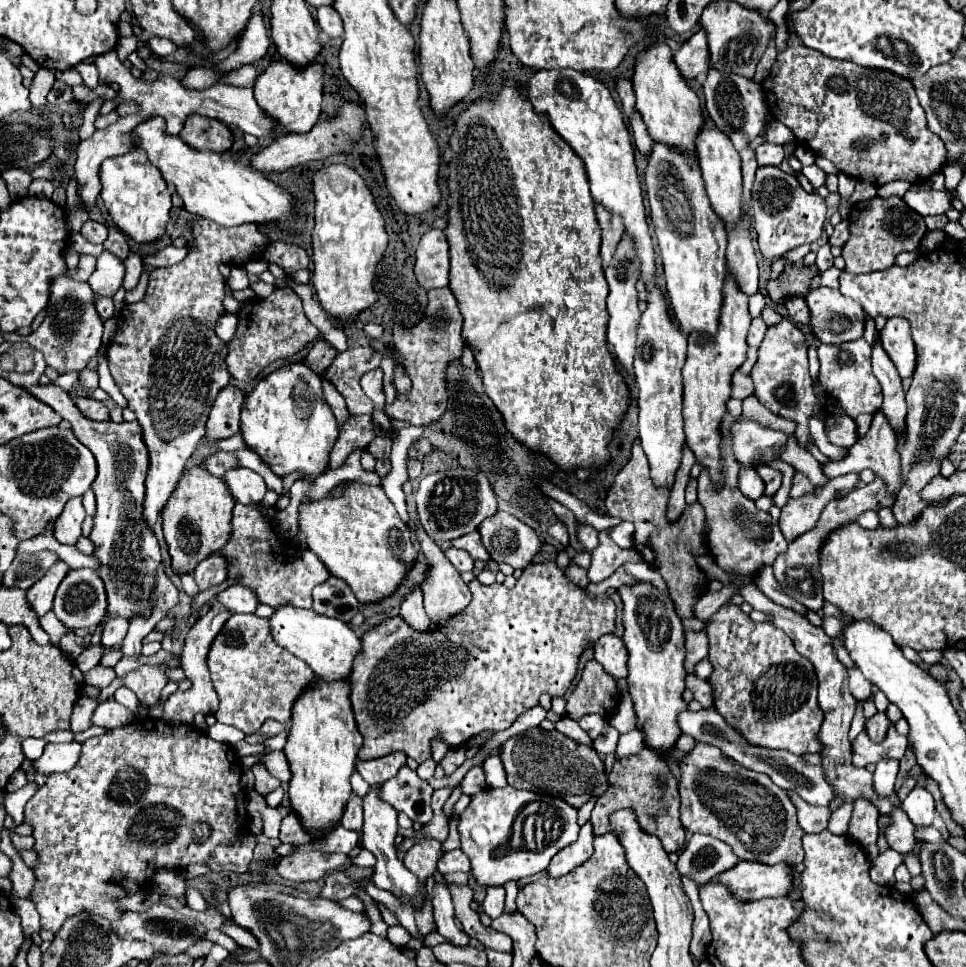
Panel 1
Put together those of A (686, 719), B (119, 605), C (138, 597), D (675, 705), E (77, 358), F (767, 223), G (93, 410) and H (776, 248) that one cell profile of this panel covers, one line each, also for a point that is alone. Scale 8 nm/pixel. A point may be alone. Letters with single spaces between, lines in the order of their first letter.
A
B C
D
E
F H
G

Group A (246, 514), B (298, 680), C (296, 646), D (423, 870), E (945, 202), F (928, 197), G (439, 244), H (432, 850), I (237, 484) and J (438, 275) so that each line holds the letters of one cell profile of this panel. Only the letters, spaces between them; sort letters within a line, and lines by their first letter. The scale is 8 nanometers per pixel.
A
B
C
D H
E F
G J
I

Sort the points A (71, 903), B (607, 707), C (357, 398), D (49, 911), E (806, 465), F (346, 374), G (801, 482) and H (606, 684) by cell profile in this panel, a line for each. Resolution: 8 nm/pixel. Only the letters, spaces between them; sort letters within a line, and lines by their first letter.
A D
B H
C F
E
G

